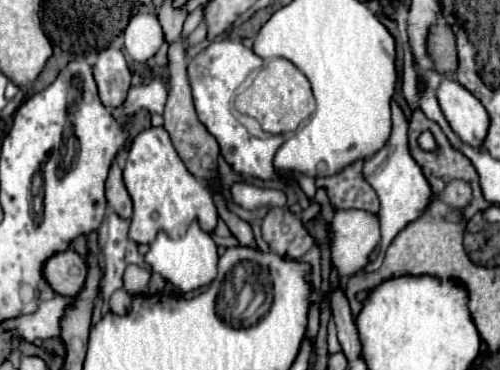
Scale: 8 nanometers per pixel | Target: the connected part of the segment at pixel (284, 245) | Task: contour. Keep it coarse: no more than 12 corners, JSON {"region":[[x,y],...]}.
{"region":[[269,209],[261,231],[271,251],[299,259],[313,239],[285,209]]}

